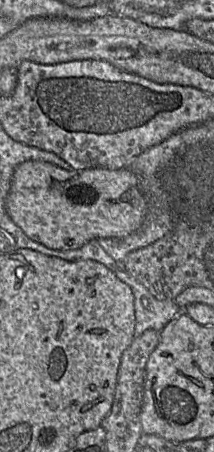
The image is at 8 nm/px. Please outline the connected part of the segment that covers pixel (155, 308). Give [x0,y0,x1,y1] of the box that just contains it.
[115,266,183,337]

